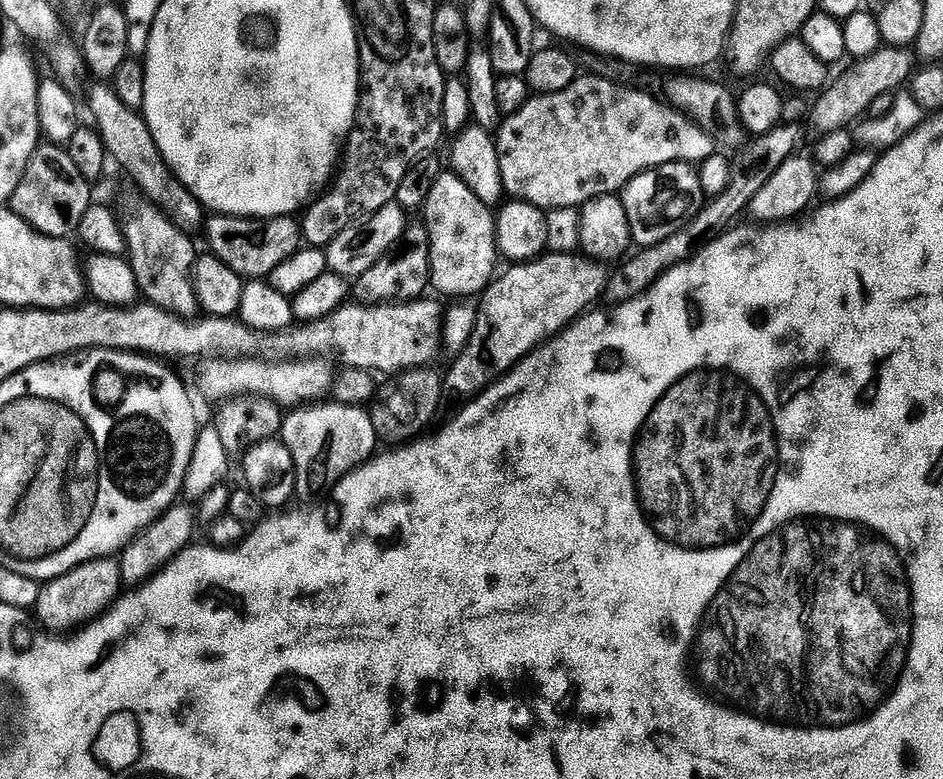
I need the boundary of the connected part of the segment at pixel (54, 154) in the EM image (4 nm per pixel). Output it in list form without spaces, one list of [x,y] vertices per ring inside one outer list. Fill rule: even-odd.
[[[45,143],[37,148],[30,158],[30,162],[24,165],[24,173],[14,190],[10,207],[16,212],[35,232],[44,236],[55,236],[57,238],[68,238],[79,229],[83,215],[87,208],[94,203],[92,197],[93,185],[86,178],[82,178],[81,172],[75,168],[74,162],[70,162],[70,154],[63,148],[52,143]]]

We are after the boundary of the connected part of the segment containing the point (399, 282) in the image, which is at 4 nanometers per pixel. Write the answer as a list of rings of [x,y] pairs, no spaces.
[[[419,222],[409,223],[405,228],[396,247],[388,255],[383,256],[377,264],[370,266],[366,274],[355,277],[354,296],[361,304],[376,304],[383,302],[396,302],[403,297],[404,300],[415,300],[425,295],[424,291],[429,291],[432,283],[432,267],[430,266],[430,234],[428,233],[427,223]]]

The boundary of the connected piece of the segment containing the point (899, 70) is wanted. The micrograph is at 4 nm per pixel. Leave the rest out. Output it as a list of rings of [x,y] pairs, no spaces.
[[[881,46],[877,52],[870,54],[866,59],[855,61],[851,65],[853,68],[845,76],[840,76],[837,80],[835,77],[815,97],[816,105],[814,102],[810,108],[810,121],[812,120],[813,126],[817,128],[817,133],[823,134],[833,132],[838,128],[848,128],[852,126],[852,123],[855,125],[869,111],[874,98],[881,97],[887,92],[895,93],[903,89],[911,81],[918,68],[917,53],[915,51],[912,53],[912,51],[911,47]]]

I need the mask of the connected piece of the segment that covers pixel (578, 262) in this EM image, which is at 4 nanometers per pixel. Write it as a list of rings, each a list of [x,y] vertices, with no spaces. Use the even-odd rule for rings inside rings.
[[[571,252],[545,254],[535,260],[513,263],[509,268],[512,268],[509,272],[501,271],[479,297],[474,334],[464,351],[453,359],[456,361],[452,369],[446,372],[447,387],[449,384],[458,395],[468,396],[464,398],[472,398],[483,392],[505,372],[516,367],[524,357],[585,315],[595,305],[592,303],[605,295],[610,275],[609,269],[604,269],[607,267],[601,261]]]

